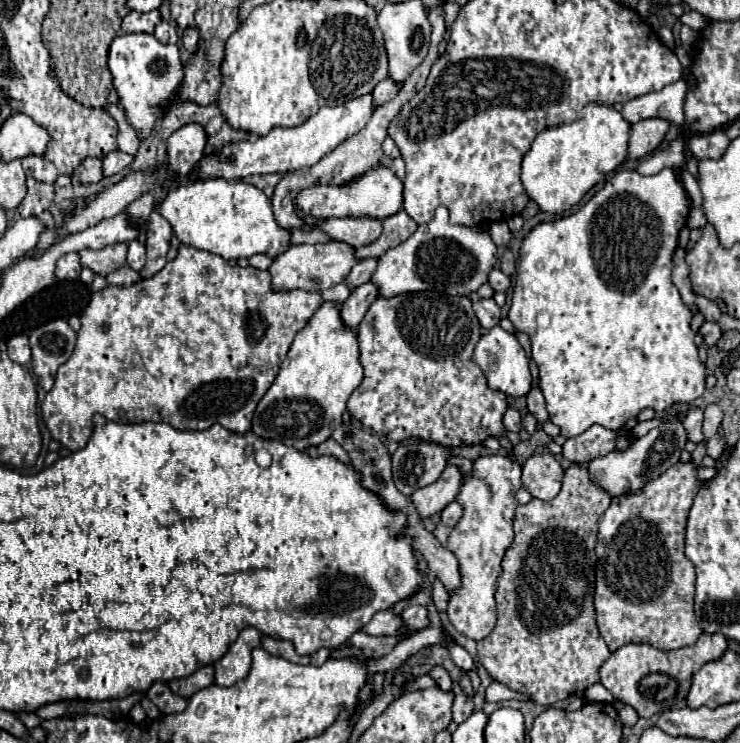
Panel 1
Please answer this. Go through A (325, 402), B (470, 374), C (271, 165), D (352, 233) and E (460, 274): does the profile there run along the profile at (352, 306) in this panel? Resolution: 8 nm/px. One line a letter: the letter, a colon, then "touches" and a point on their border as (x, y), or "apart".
A: touches (343, 320)
B: touches (366, 311)
C: apart
D: apart
E: touches (376, 286)

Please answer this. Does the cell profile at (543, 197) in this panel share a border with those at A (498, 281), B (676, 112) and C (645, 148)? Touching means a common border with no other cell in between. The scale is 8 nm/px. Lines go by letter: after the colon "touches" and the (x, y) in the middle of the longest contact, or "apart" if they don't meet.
A: apart
B: touches (624, 119)
C: touches (627, 141)

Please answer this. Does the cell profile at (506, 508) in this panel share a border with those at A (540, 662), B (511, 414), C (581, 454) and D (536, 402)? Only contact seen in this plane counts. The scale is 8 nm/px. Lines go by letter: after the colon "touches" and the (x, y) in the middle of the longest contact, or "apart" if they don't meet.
A: touches (499, 574)
B: apart
C: apart
D: apart

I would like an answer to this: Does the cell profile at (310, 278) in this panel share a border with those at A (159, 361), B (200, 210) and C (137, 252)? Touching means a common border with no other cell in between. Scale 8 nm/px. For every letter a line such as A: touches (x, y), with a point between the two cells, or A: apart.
A: touches (287, 290)
B: touches (282, 251)
C: apart

